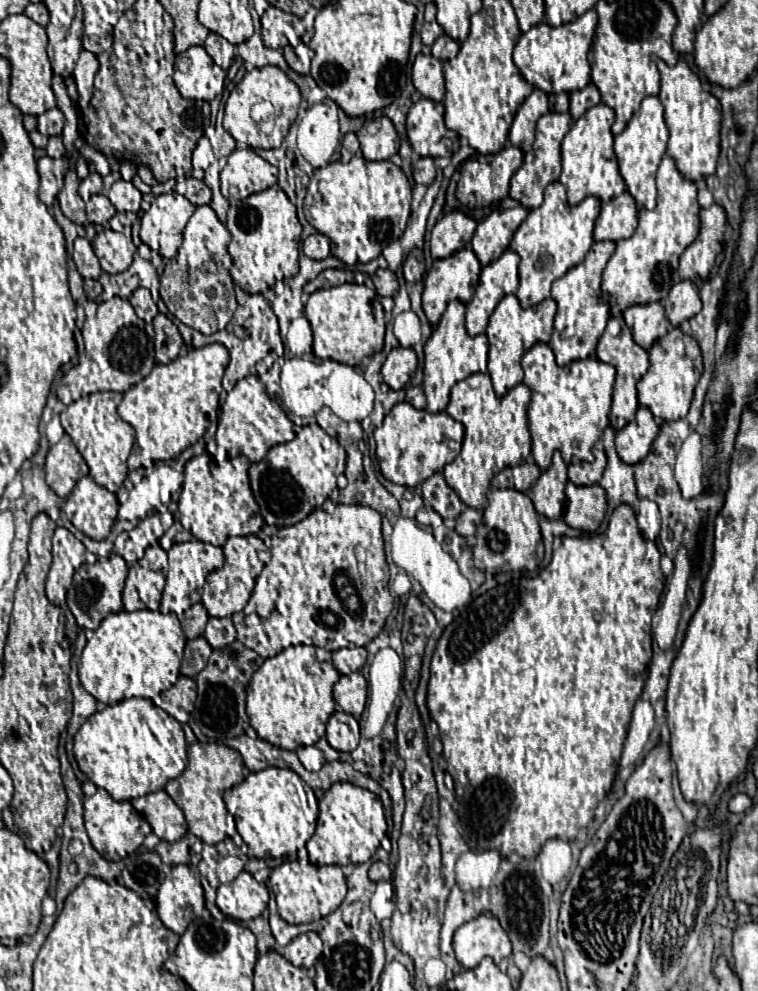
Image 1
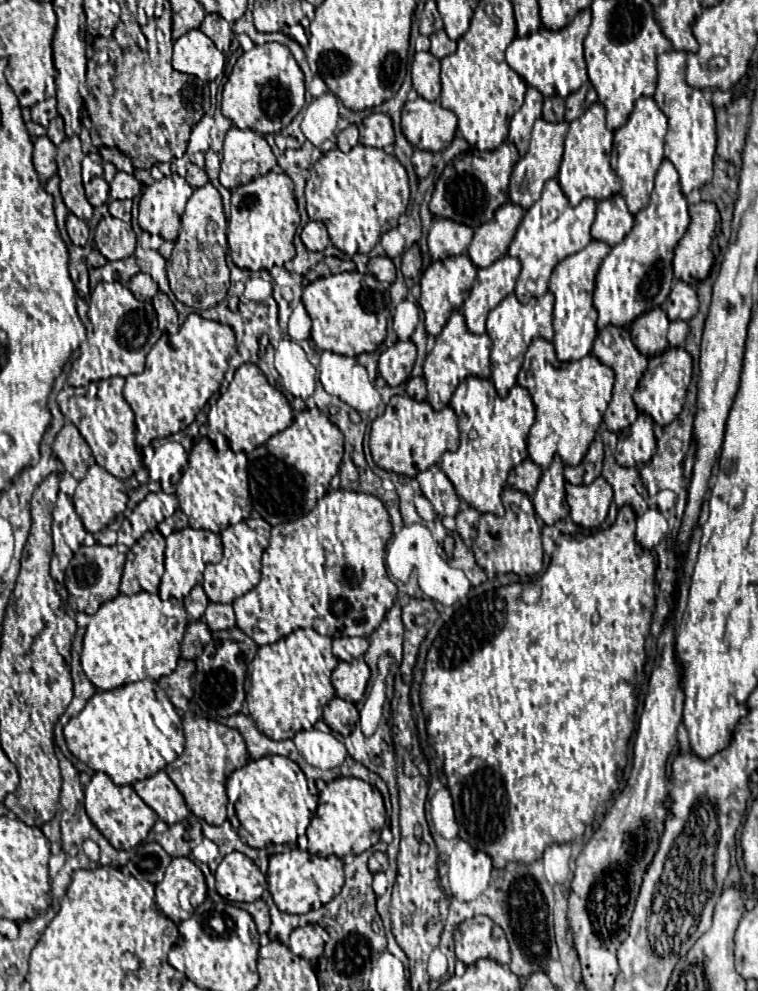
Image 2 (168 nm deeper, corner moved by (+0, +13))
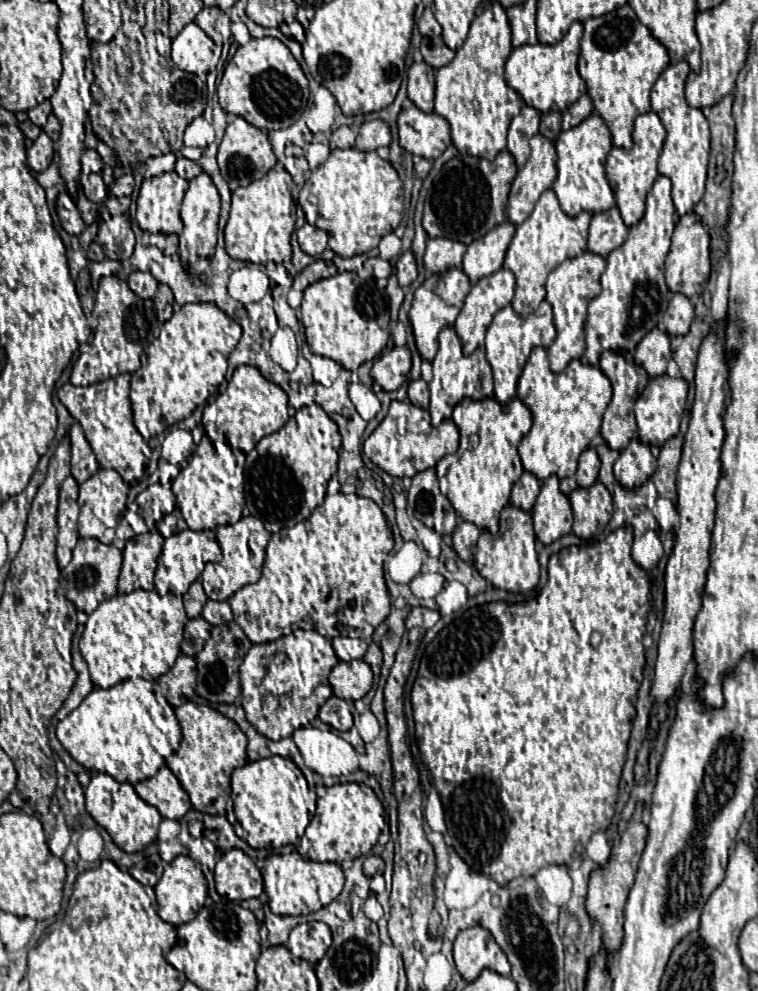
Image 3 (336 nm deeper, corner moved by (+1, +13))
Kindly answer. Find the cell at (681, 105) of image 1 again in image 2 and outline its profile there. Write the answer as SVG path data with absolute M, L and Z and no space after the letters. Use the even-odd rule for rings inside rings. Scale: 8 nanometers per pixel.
M668 51L658 57L658 87L654 101L668 117L666 133L666 151L664 157L672 161L680 175L680 189L688 195L692 189L700 189L712 179L712 159L716 151L716 127L714 127L714 109L704 99L704 93L692 89L686 83L686 53Z

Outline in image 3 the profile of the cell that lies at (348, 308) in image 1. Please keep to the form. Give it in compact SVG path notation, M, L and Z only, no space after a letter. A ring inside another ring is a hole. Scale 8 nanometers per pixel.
M349 271L315 281L305 289L301 321L305 325L309 349L341 363L349 371L355 371L361 363L379 355L390 339L389 309L385 307L379 289L373 283L359 281L357 275Z

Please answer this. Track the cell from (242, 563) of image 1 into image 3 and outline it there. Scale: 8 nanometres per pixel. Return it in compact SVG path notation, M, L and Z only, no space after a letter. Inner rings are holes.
M244 516L235 525L221 525L215 531L217 541L223 551L223 559L219 563L207 563L205 571L201 573L201 583L209 599L213 601L227 601L235 595L241 587L255 583L264 564L265 549L271 534L265 529L263 521L257 517Z

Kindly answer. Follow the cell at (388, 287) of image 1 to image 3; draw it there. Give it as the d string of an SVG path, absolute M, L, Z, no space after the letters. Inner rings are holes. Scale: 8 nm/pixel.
M379 256L368 258L364 267L375 279L387 279L393 272L392 265Z

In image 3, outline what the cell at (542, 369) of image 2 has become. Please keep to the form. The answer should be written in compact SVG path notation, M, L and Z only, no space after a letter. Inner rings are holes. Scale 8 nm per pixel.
M535 347L519 377L517 395L533 413L533 427L519 443L519 457L525 471L531 471L537 479L547 479L551 473L559 477L571 477L577 469L581 451L589 447L589 441L599 433L605 407L611 401L611 383L607 375L593 365L583 365L575 359L559 375L551 373L547 351Z

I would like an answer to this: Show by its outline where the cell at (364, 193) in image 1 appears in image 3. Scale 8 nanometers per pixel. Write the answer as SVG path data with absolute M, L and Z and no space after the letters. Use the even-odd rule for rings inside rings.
M333 149L323 165L311 171L299 193L307 223L327 231L329 247L341 257L375 249L383 235L397 229L403 211L403 183L393 165L375 151Z

